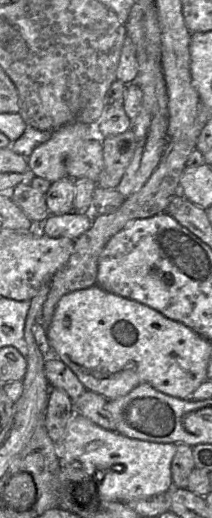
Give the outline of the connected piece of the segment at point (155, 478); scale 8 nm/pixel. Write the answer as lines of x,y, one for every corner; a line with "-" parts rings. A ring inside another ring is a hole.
80,414
69,421
64,437
56,443
62,465
79,463
97,483
100,501
128,502
164,494
173,488
171,463
177,444
126,437
106,430

